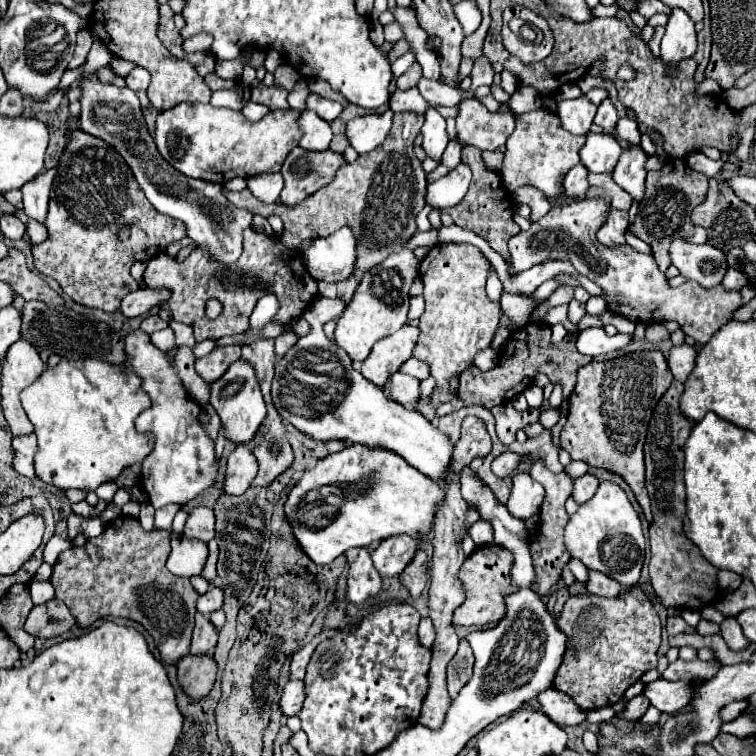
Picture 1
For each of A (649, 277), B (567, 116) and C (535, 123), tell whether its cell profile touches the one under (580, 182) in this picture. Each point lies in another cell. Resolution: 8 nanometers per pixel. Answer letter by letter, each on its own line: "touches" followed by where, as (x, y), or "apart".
A: touches (569, 202)
B: apart
C: touches (562, 182)

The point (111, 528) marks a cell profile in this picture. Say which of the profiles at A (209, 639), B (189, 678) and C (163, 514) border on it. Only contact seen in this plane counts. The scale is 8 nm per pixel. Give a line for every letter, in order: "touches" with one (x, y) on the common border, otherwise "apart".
A: touches (192, 631)
B: touches (182, 657)
C: touches (162, 528)

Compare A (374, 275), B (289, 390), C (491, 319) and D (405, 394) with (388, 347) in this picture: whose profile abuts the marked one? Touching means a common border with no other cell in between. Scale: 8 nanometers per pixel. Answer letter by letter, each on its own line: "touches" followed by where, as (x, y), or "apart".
A: touches (382, 339)
B: touches (368, 379)
C: touches (416, 341)
D: touches (388, 377)

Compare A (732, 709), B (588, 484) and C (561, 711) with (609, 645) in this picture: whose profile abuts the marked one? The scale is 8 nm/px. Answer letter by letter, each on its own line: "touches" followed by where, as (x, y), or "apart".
A: apart
B: apart
C: touches (571, 697)

